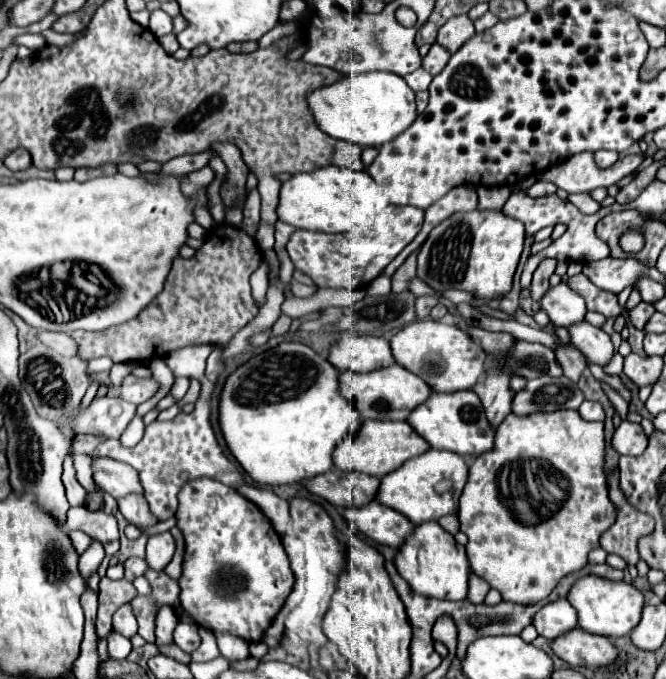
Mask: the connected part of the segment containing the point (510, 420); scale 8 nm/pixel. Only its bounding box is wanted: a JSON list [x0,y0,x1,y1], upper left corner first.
[457,409,617,605]

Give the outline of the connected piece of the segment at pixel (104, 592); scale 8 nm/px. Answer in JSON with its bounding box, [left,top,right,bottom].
[97,577,137,637]

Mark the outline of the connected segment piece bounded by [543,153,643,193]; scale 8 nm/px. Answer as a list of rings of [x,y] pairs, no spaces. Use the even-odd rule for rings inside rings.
[[[577,153],[565,163],[553,165],[549,167],[549,171],[543,171],[543,181],[555,183],[567,193],[589,193],[597,187],[609,187],[621,181],[625,175],[637,171],[641,161],[641,155],[627,155],[621,157],[613,167],[599,169],[593,161],[593,153]]]

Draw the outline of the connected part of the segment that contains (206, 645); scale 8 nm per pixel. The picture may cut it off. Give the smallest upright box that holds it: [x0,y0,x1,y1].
[191,627,219,661]

